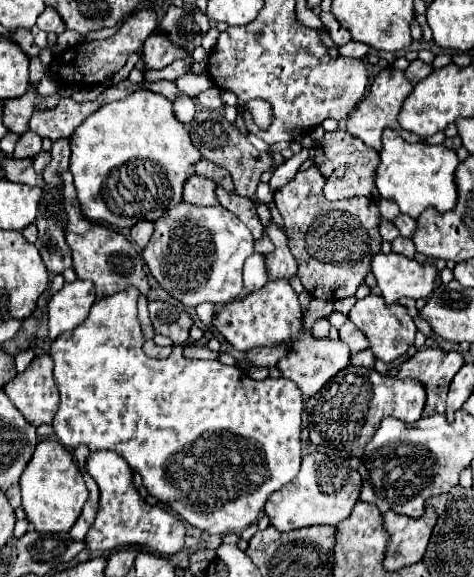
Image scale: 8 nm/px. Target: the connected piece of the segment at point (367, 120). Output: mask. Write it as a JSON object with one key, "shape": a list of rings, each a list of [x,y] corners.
{"shape":[[[385,68],[377,74],[377,78],[373,80],[371,88],[369,88],[369,94],[363,98],[363,102],[359,102],[359,106],[351,112],[349,120],[347,120],[347,132],[361,138],[367,146],[375,148],[375,150],[381,150],[381,132],[385,128],[395,128],[401,132],[401,138],[407,140],[407,142],[419,142],[421,138],[413,132],[407,132],[399,126],[397,122],[397,114],[403,106],[403,100],[409,96],[413,84],[405,78],[405,74],[397,68]]]}

